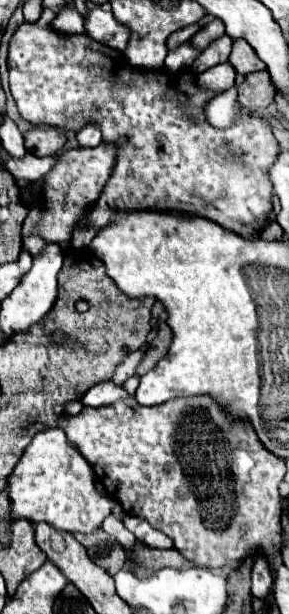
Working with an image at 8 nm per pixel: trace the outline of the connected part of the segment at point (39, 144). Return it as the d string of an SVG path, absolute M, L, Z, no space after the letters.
M34 128L24 136L24 140L28 152L36 156L52 156L66 144L66 136L58 128Z

